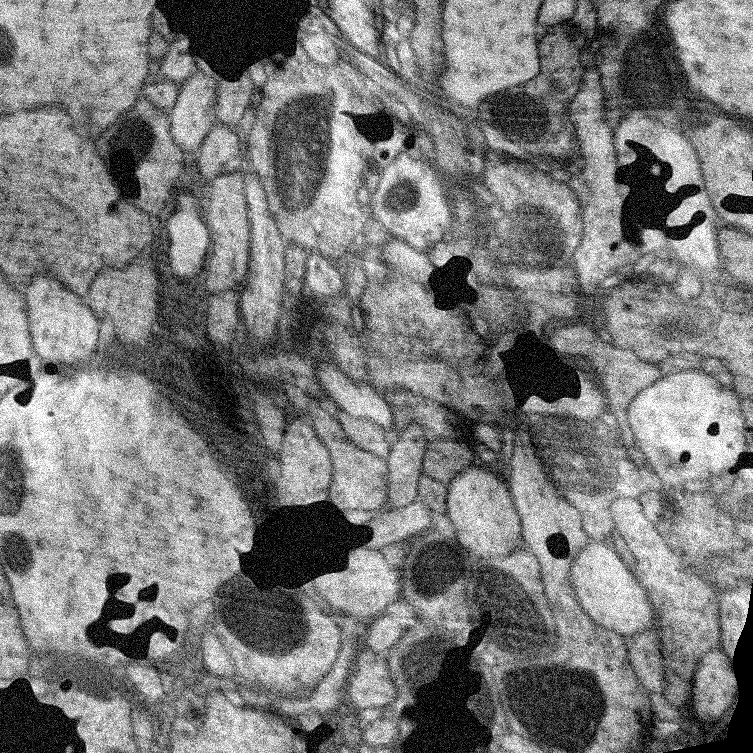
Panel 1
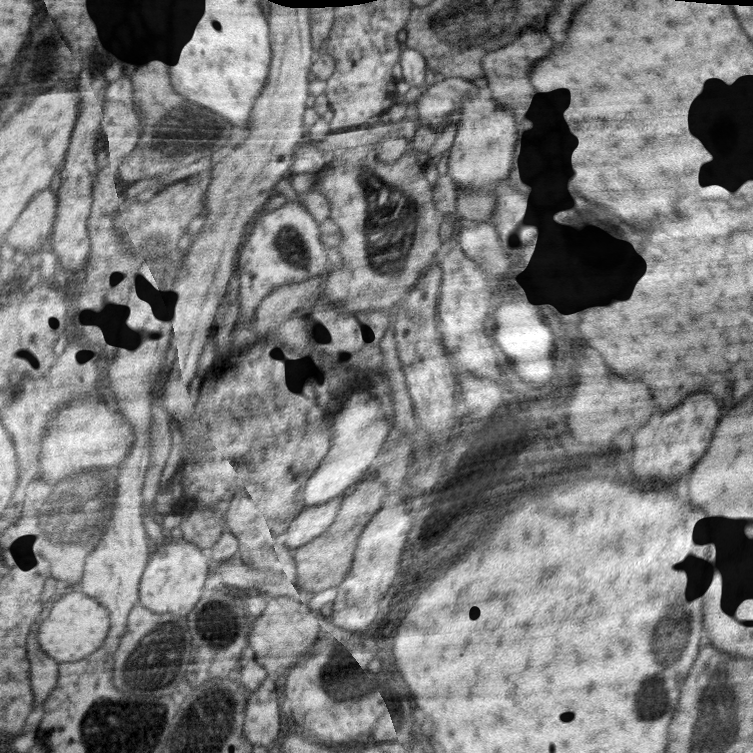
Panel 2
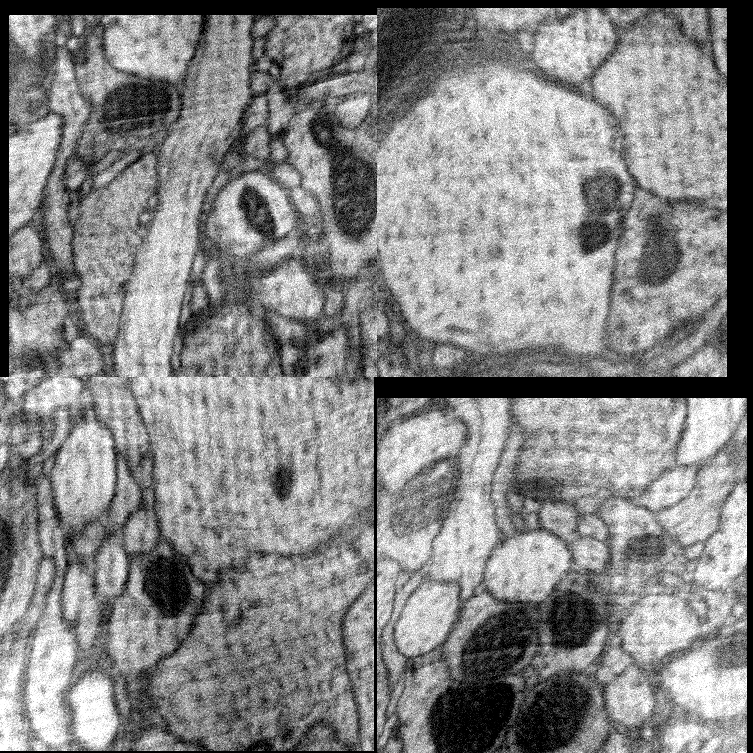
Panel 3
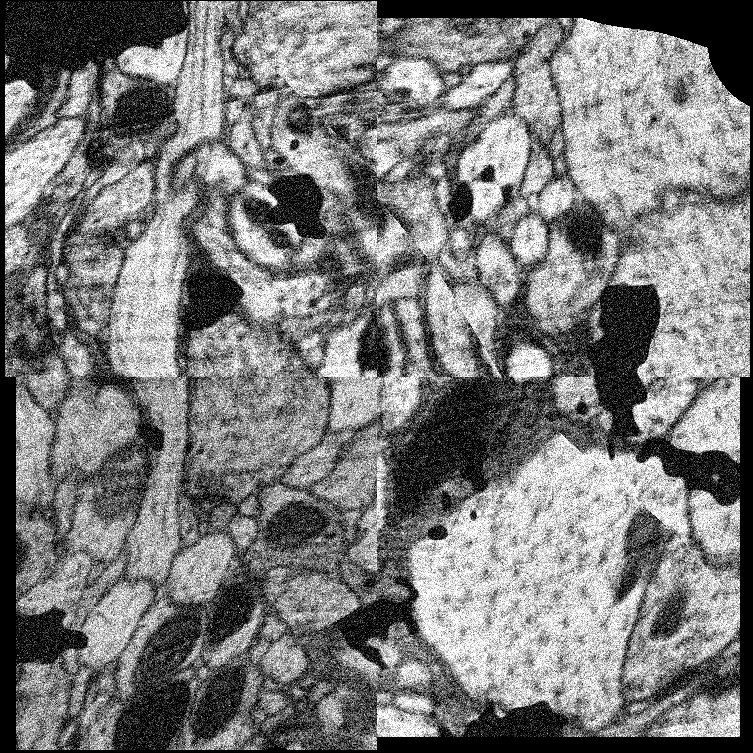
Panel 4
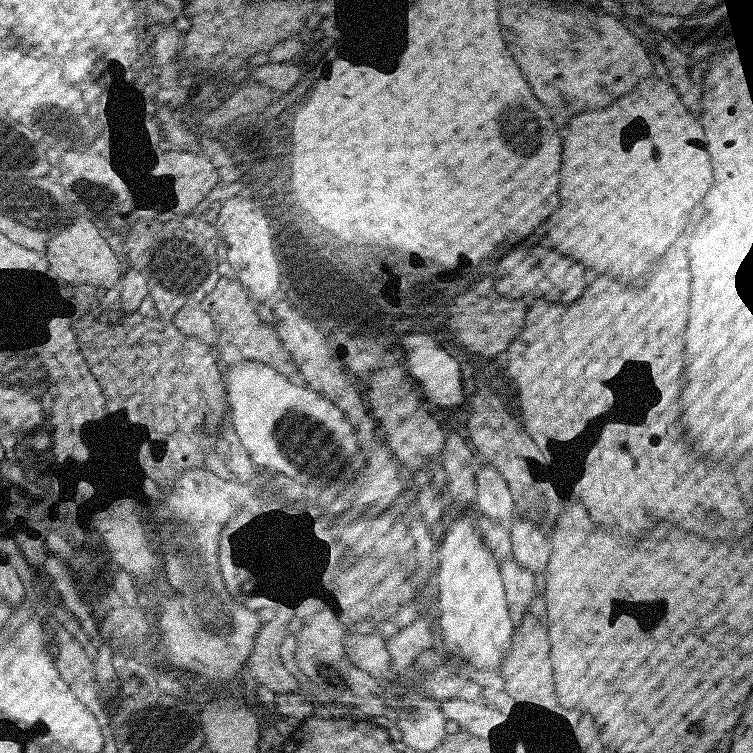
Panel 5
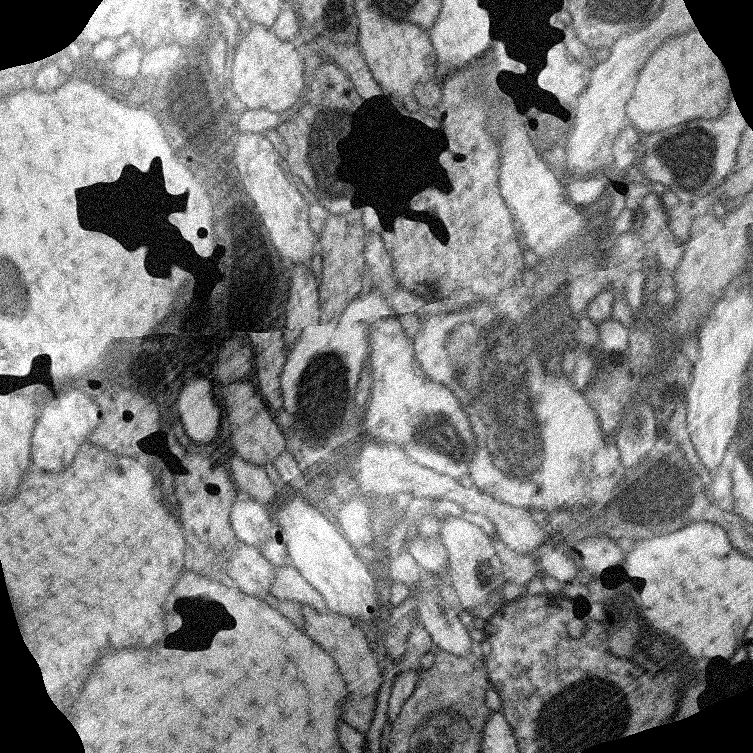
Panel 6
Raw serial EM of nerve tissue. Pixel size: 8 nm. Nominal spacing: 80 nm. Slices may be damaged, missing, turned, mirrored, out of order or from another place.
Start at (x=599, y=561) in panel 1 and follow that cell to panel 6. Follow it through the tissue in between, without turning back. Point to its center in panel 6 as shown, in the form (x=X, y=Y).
(x=464, y=32)

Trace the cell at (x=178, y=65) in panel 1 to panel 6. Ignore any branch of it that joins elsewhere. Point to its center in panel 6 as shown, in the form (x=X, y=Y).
(x=291, y=584)

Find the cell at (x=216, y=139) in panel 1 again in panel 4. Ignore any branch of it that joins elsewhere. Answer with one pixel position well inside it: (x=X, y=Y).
(x=498, y=271)

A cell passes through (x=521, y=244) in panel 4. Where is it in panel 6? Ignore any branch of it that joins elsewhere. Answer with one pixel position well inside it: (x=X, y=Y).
(x=252, y=521)

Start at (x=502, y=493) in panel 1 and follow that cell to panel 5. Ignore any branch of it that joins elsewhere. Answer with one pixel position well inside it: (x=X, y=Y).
(x=79, y=255)

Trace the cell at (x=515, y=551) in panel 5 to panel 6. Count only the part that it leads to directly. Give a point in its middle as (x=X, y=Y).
(x=251, y=571)

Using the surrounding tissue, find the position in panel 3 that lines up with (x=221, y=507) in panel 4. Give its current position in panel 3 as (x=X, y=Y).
(x=553, y=516)

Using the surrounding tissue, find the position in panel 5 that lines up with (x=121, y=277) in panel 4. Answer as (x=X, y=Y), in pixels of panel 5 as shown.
(x=98, y=526)

